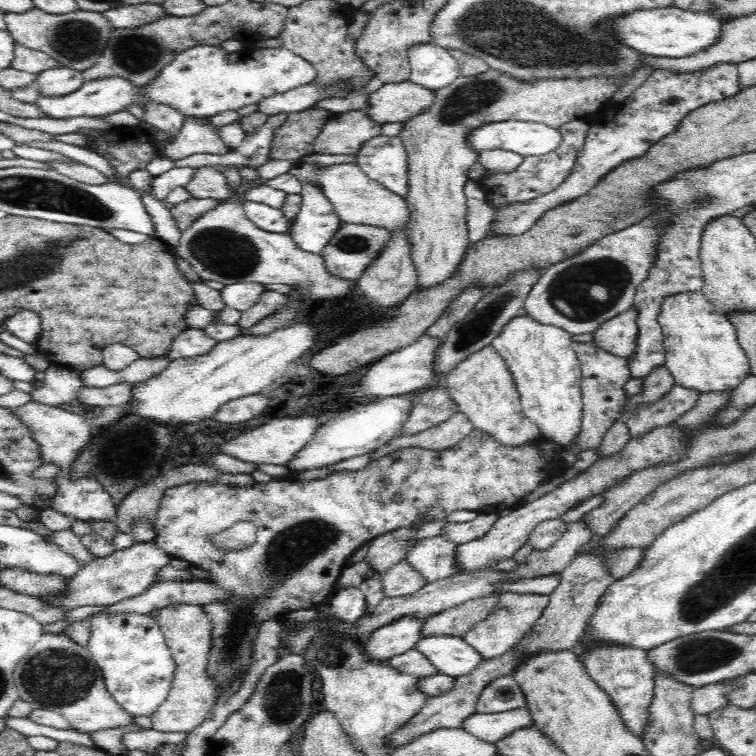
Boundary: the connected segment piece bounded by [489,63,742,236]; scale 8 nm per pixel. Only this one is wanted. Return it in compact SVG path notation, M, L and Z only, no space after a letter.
M716 63L702 72L692 73L654 69L646 81L623 102L611 104L601 116L588 118L589 129L586 140L570 177L557 190L549 194L494 210L495 215L498 216L493 217L489 234L520 236L528 232L544 212L588 194L592 187L608 175L608 172L624 164L626 159L645 155L653 144L676 132L679 124L690 112L704 105L729 99L741 90L736 63Z

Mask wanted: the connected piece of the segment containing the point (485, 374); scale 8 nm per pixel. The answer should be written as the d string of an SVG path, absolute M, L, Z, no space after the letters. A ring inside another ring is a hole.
M491 344L461 360L444 378L444 386L457 402L459 411L469 418L475 428L490 434L504 446L518 448L524 444L534 444L541 438L538 425L524 414L514 377L506 361Z

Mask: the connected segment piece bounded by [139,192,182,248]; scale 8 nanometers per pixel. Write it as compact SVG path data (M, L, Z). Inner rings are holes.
M139 192L146 213L150 215L151 223L154 224L154 237L160 239L170 247L175 248L179 244L182 232L176 226L170 210L148 192Z

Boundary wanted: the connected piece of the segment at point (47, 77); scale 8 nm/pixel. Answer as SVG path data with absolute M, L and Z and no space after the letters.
M56 67L39 72L35 81L42 96L64 96L77 91L85 80L82 71Z

